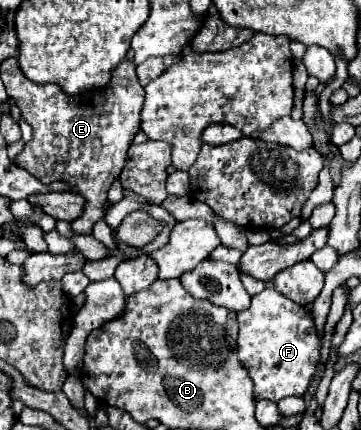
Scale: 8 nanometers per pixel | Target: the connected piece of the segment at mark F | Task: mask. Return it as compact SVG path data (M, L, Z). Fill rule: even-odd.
M266 288L252 298L248 310L238 314L238 322L238 356L254 380L254 398L268 398L278 402L286 396L306 394L320 358L310 310L288 300L278 290Z

